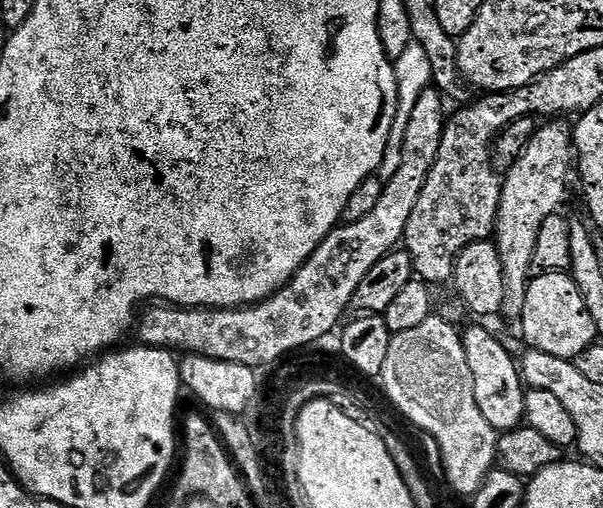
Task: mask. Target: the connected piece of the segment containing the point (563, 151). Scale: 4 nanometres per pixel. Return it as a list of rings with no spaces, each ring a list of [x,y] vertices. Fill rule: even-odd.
[[[546,121],[538,128],[538,132],[528,141],[528,145],[522,150],[522,155],[505,172],[502,180],[502,196],[500,197],[500,209],[498,210],[498,221],[496,224],[496,242],[500,261],[504,265],[504,279],[506,281],[506,296],[502,306],[502,315],[505,318],[521,320],[524,309],[524,297],[526,296],[526,285],[532,278],[530,266],[532,257],[536,253],[536,239],[540,237],[540,227],[548,217],[552,217],[559,210],[558,207],[566,199],[566,182],[572,175],[572,164],[576,159],[574,140],[569,126],[565,127],[562,121]]]

